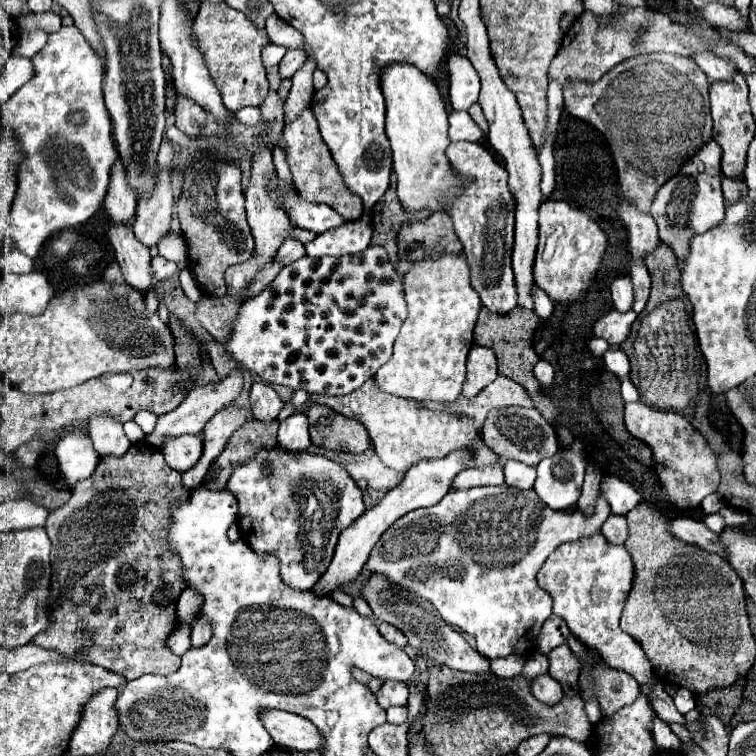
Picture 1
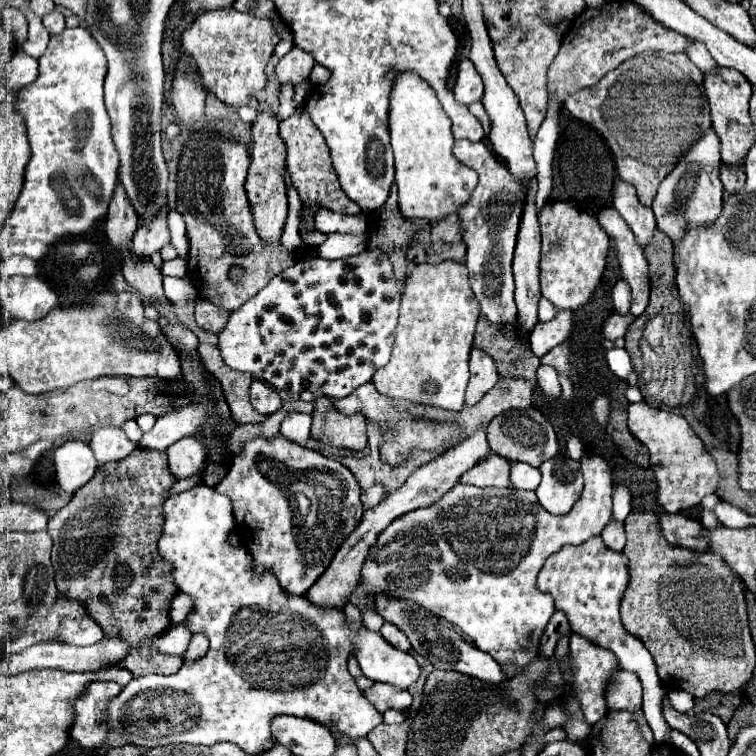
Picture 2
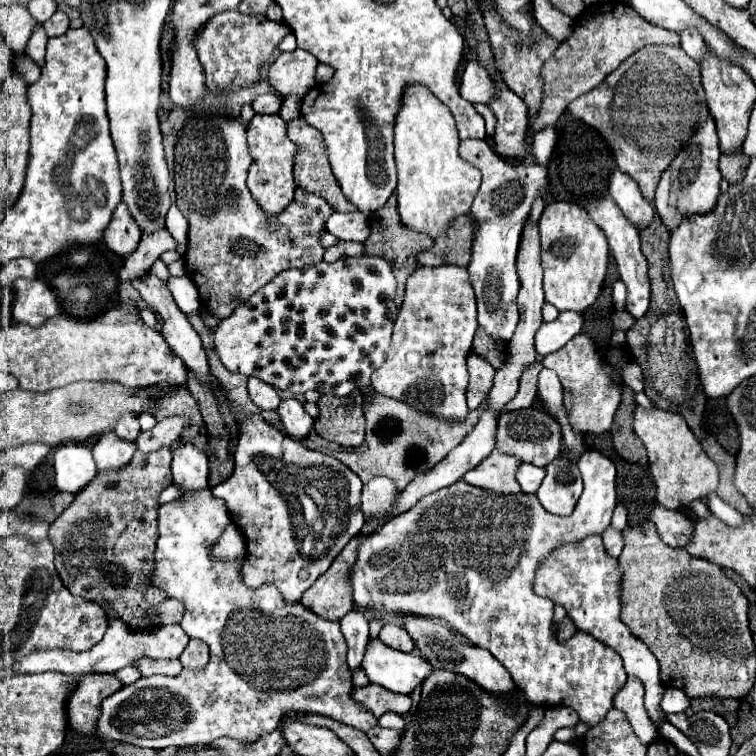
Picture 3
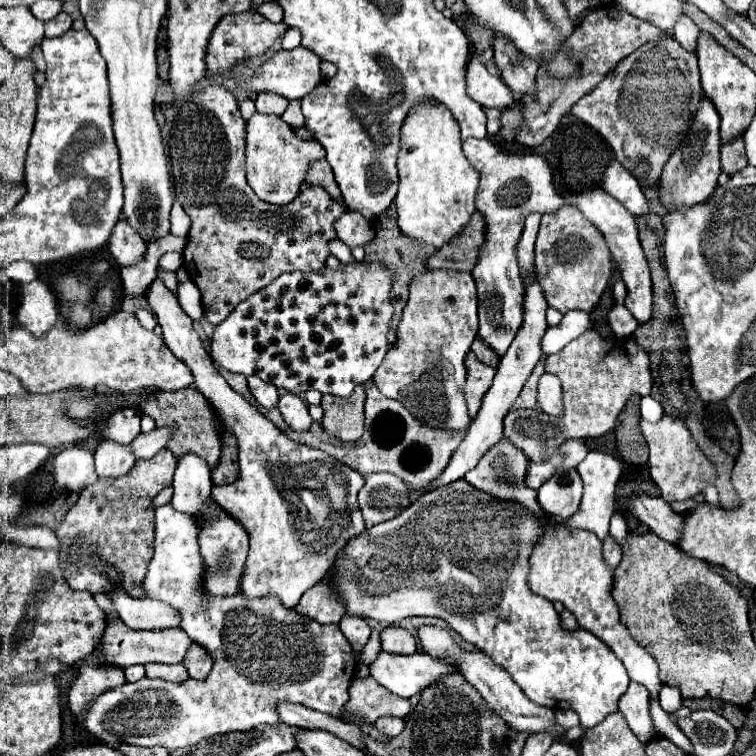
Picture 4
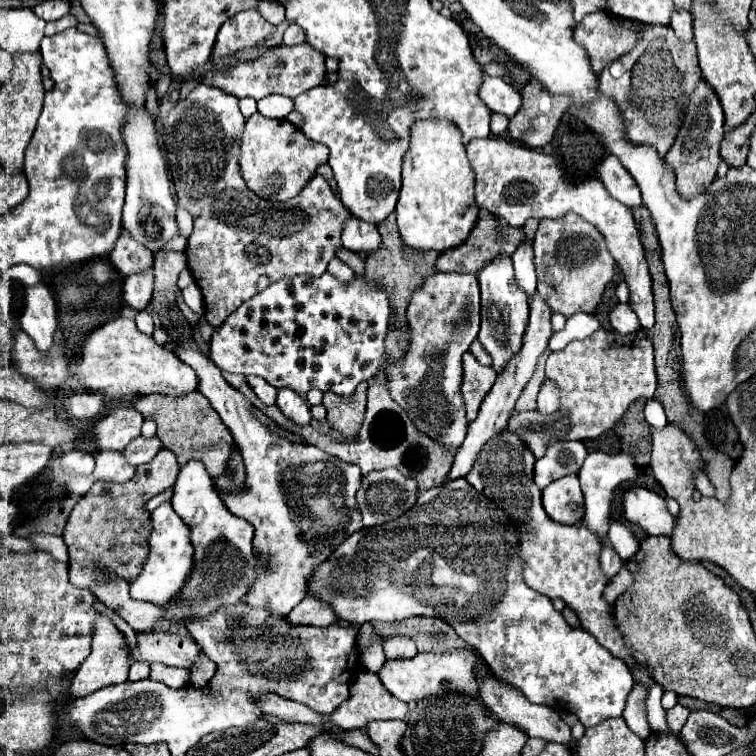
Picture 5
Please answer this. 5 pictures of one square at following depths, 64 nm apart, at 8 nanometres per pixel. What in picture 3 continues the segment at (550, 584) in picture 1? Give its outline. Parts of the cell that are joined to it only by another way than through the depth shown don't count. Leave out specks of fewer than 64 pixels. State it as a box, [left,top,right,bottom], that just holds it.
[534,534,664,724]

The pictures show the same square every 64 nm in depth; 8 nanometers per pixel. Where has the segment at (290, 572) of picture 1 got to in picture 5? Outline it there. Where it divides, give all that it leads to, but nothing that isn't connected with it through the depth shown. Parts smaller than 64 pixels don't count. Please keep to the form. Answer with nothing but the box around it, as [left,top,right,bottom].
[167,310,362,618]

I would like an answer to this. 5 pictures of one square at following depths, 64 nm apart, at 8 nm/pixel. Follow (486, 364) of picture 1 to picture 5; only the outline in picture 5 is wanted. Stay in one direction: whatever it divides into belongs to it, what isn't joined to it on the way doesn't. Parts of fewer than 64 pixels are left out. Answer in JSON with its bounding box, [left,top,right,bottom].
[462,352,496,422]

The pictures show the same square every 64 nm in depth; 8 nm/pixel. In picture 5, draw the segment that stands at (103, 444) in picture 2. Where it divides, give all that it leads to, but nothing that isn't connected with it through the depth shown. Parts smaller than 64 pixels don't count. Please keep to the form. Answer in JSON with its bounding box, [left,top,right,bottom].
[94,452,136,484]

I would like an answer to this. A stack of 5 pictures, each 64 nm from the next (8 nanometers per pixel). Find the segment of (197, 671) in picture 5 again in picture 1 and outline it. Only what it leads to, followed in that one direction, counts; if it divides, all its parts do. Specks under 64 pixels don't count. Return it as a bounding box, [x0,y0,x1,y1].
[192,618,212,648]

